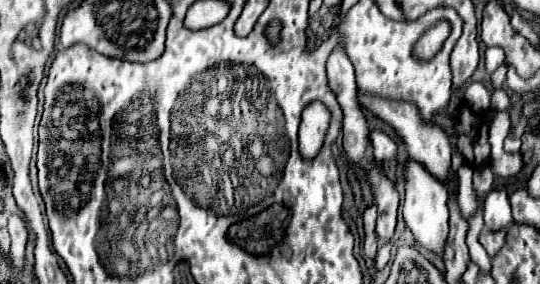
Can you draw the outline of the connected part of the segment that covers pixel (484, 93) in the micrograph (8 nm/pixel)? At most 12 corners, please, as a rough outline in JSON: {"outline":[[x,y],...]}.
{"outline":[[472,82],[464,92],[474,112],[486,112],[490,92],[482,82]]}

